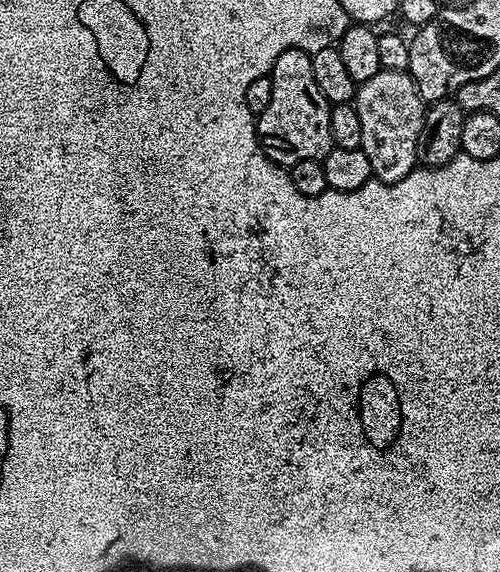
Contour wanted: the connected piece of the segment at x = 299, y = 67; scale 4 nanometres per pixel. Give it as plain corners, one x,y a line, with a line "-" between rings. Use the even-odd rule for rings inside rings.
288,49
276,57
269,76
272,81
272,97
268,109
256,116
258,144
266,156
279,167
289,169
296,161
323,159
334,146
330,128
332,104
326,100
312,77
311,52

